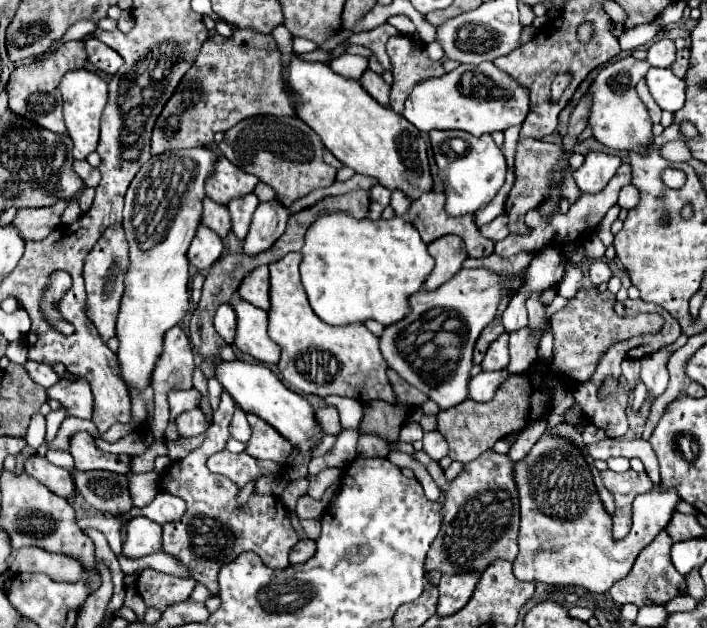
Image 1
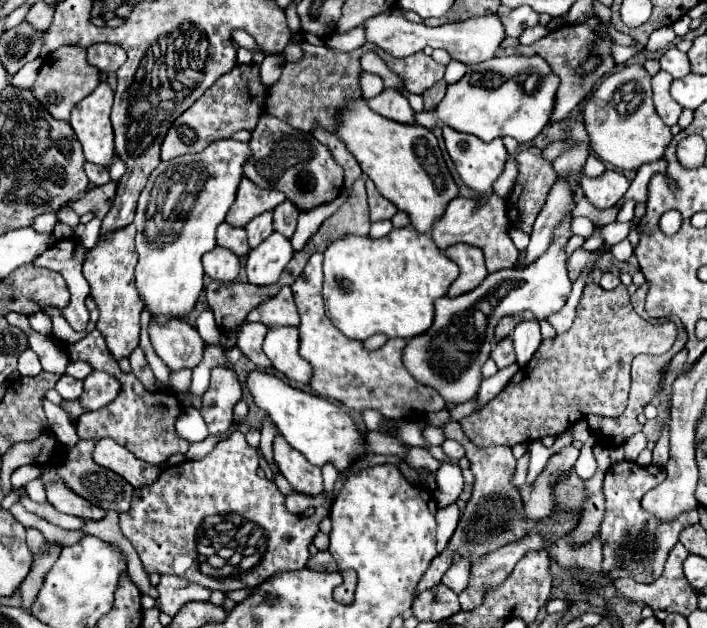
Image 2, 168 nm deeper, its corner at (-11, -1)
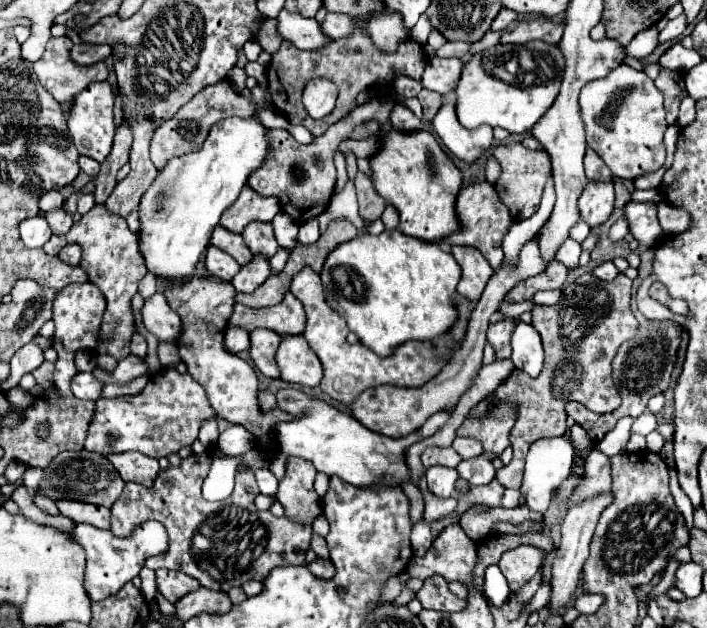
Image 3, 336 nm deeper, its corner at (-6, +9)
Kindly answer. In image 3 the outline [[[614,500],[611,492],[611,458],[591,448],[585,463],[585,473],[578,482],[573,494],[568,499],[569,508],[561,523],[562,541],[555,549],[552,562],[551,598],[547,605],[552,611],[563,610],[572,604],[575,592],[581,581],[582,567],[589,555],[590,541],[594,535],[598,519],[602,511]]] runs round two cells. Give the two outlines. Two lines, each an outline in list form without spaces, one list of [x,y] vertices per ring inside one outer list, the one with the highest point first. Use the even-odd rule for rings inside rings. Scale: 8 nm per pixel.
[[[591,448],[585,463],[585,473],[568,499],[569,506],[611,491],[611,458]]]
[[[606,491],[569,506],[564,521],[561,523],[562,541],[554,551],[554,562],[552,562],[551,598],[547,605],[552,611],[565,609],[575,599],[574,594],[581,581],[581,575],[583,575],[582,567],[589,555],[590,541],[594,535],[598,519],[600,519],[602,511],[609,504],[612,504],[613,500],[613,492]]]

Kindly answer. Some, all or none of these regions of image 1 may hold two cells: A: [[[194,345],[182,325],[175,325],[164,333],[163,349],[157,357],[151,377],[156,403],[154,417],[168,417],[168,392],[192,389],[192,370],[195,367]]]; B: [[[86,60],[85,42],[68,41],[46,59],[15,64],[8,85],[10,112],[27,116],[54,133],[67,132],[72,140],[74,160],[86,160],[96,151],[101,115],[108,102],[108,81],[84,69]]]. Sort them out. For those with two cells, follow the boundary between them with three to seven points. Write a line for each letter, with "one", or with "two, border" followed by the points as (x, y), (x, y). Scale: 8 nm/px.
A: one
B: two, border (83, 68), (80, 67), (69, 71), (60, 81), (62, 117), (67, 131)

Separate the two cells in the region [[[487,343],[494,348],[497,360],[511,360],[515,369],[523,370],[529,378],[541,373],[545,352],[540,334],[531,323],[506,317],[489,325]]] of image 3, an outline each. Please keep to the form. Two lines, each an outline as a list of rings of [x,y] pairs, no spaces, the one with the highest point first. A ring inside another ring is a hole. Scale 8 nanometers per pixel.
[[[507,317],[489,325],[487,343],[494,348],[497,360],[510,359],[512,352],[511,338],[516,326],[516,320]]]
[[[519,321],[511,338],[512,352],[510,359],[517,370],[523,370],[529,378],[536,378],[543,368],[545,362],[545,352],[540,339],[540,334],[531,323]]]

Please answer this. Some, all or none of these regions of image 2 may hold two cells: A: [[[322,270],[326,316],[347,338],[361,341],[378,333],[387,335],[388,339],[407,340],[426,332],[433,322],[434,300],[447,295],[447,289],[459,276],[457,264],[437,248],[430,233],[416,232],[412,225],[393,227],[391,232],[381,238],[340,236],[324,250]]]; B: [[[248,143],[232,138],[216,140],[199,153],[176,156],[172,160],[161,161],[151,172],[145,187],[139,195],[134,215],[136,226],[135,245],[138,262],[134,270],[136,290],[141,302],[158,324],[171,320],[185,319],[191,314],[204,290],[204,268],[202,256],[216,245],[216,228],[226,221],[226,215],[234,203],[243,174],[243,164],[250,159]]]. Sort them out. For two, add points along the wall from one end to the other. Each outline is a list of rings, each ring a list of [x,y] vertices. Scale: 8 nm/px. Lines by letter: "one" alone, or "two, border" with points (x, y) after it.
A: one
B: one

